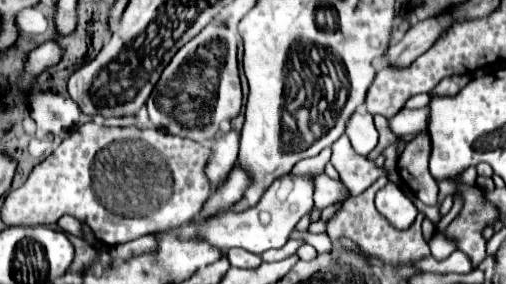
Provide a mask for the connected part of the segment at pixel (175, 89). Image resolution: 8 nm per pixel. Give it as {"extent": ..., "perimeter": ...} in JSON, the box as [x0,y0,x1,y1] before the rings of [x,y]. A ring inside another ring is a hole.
{"extent":[147,26,241,142],"perimeter":[[[205,26],[201,34],[179,48],[147,100],[153,128],[197,142],[215,138],[221,122],[235,118],[241,110],[237,44],[239,36],[229,28]],[[195,74],[199,74],[199,78]]]}

